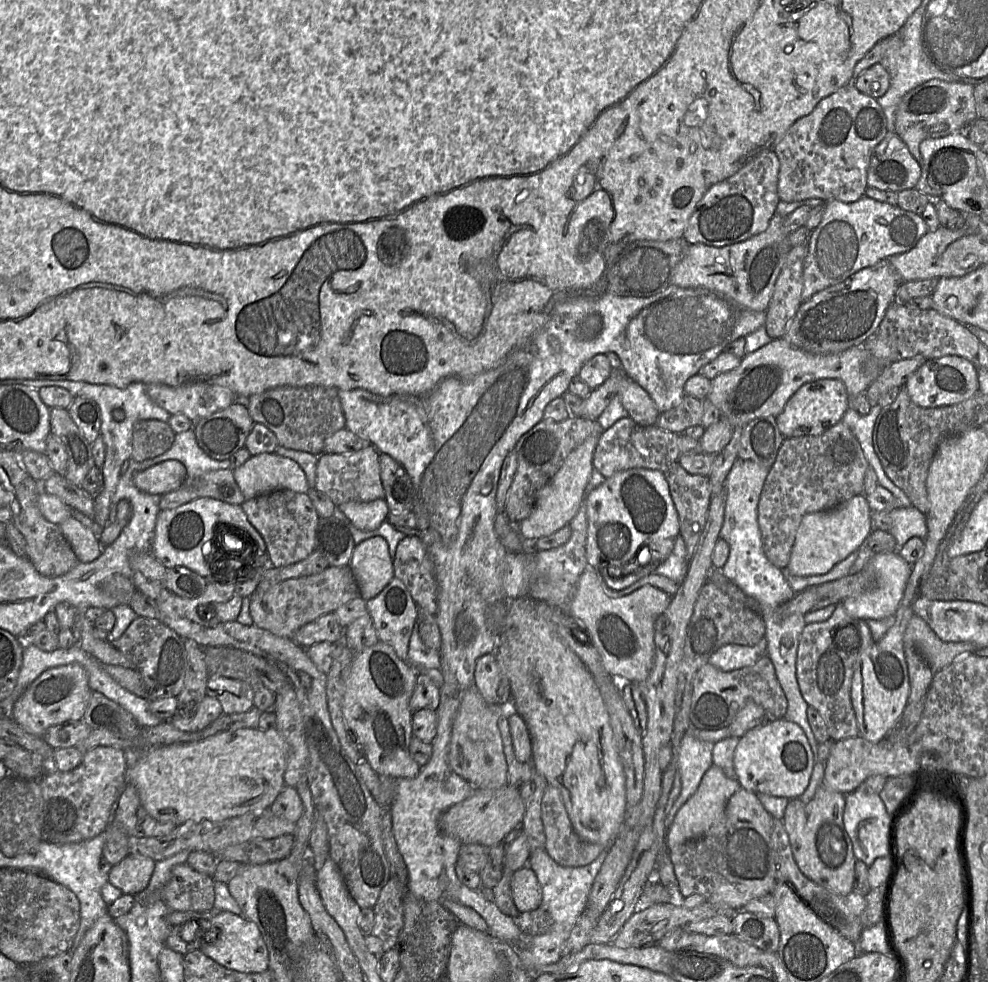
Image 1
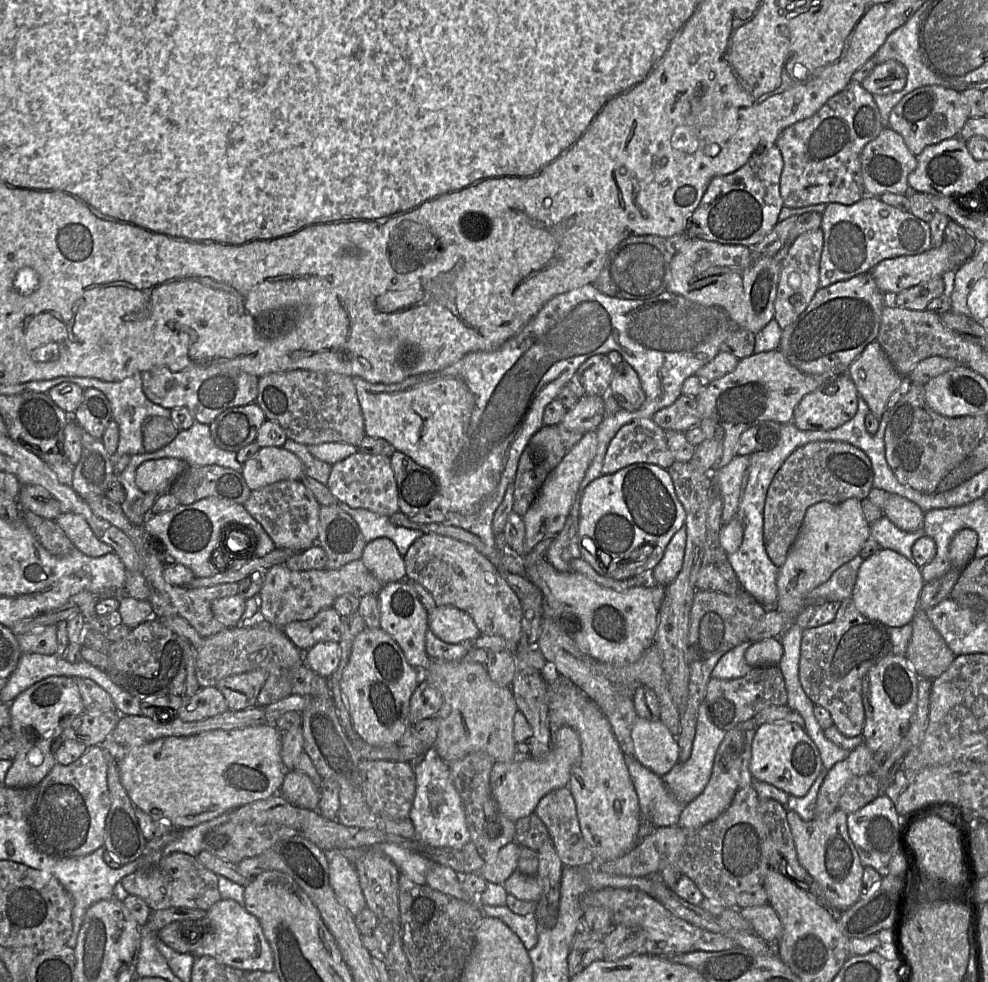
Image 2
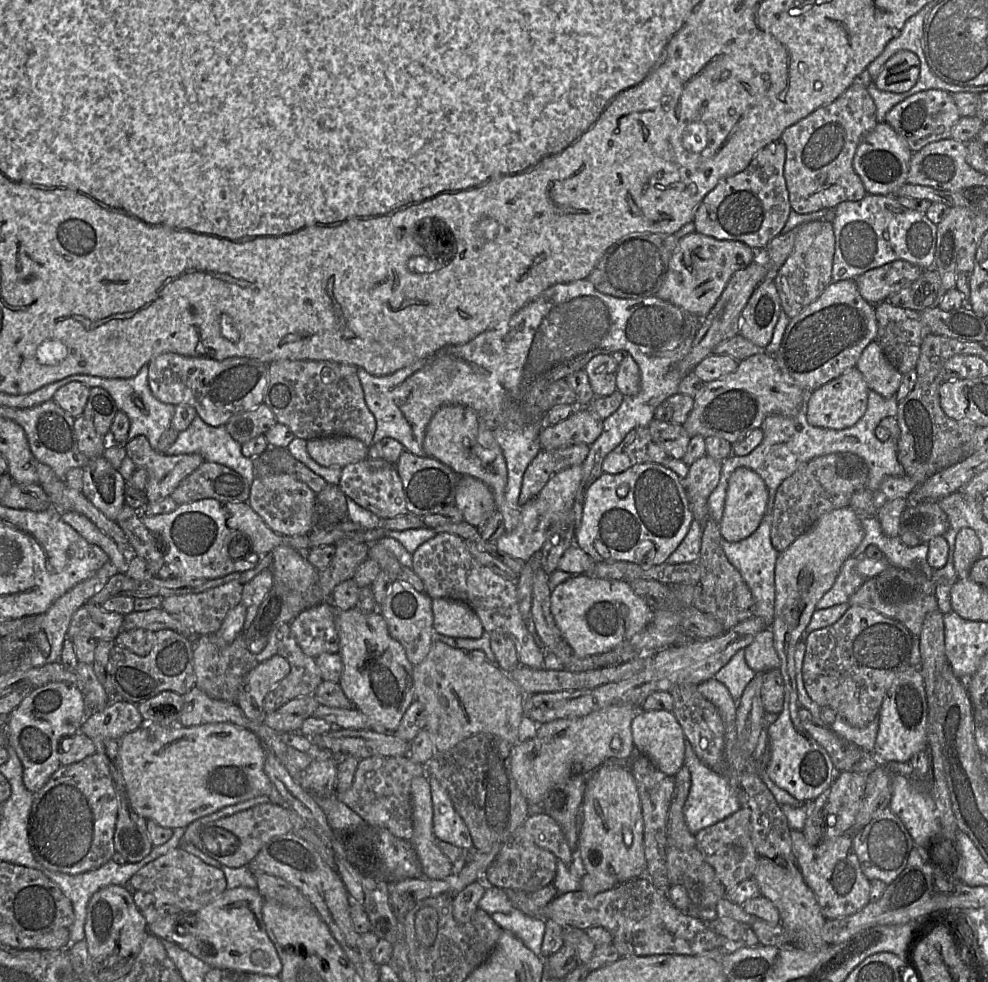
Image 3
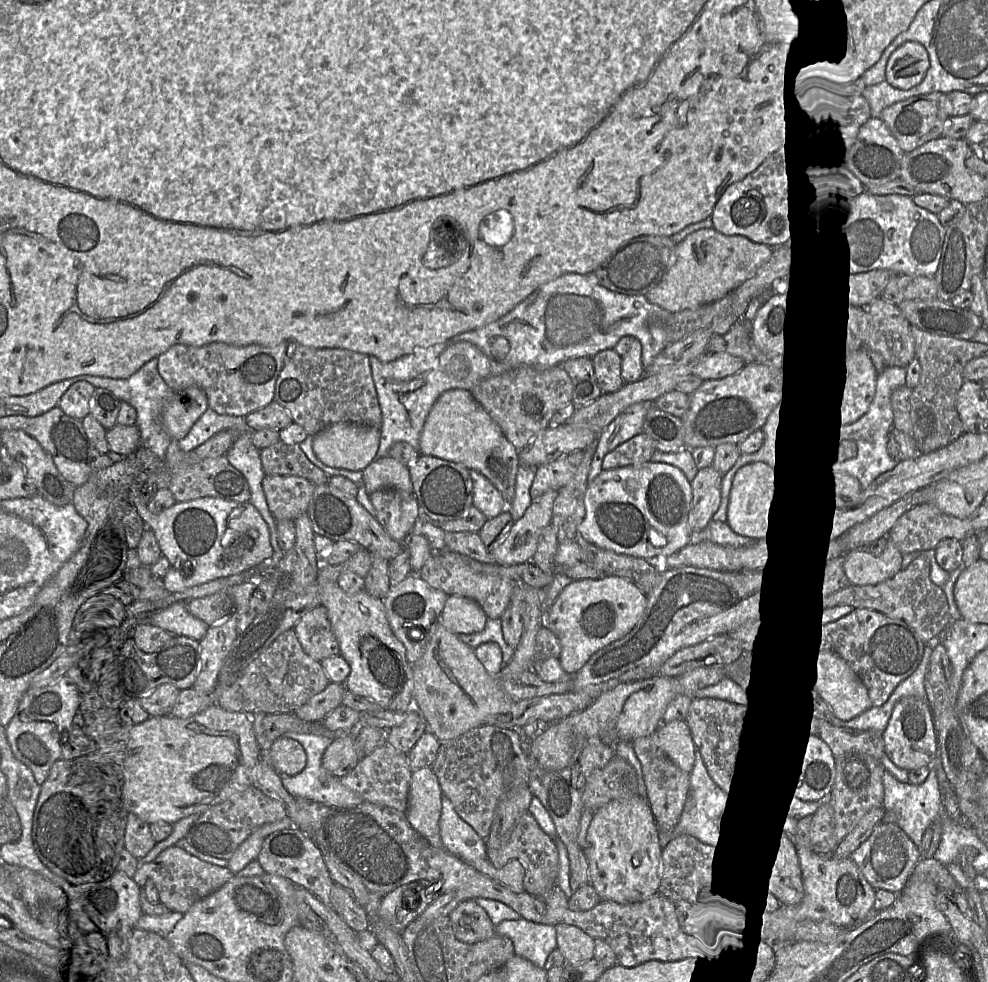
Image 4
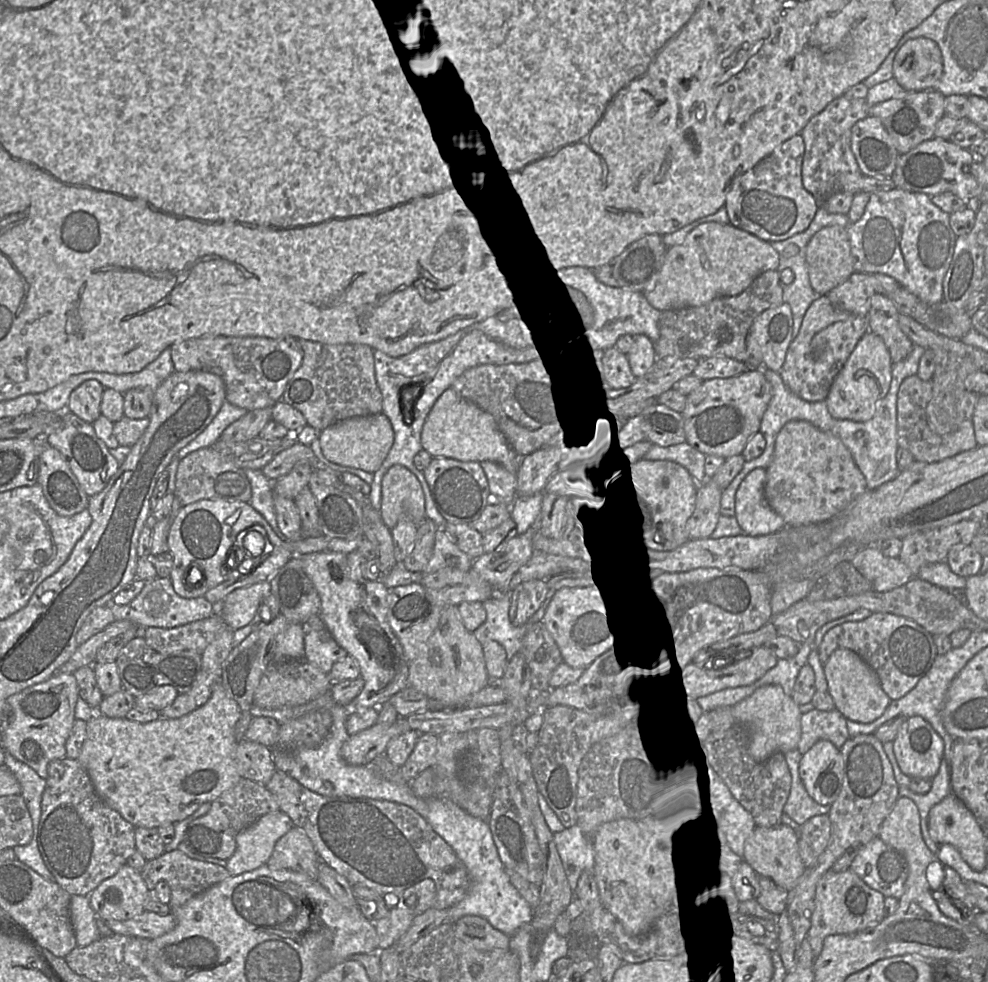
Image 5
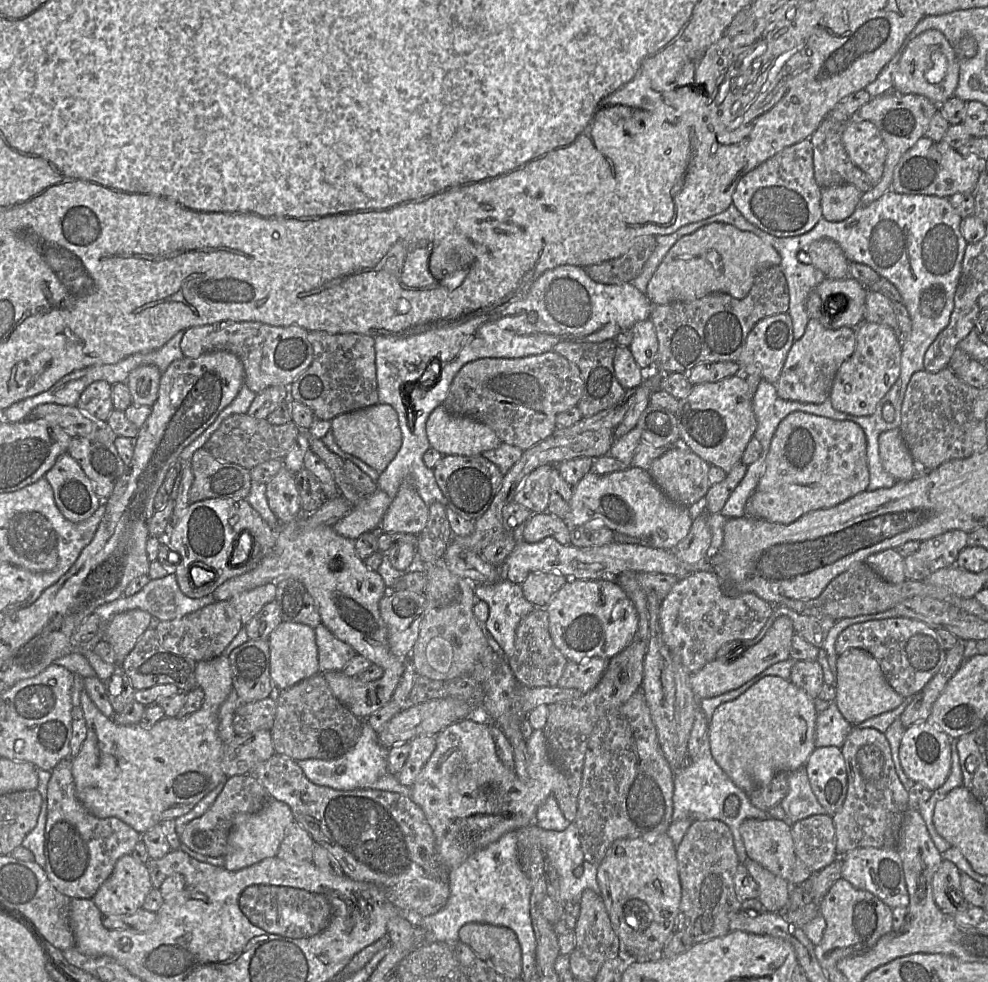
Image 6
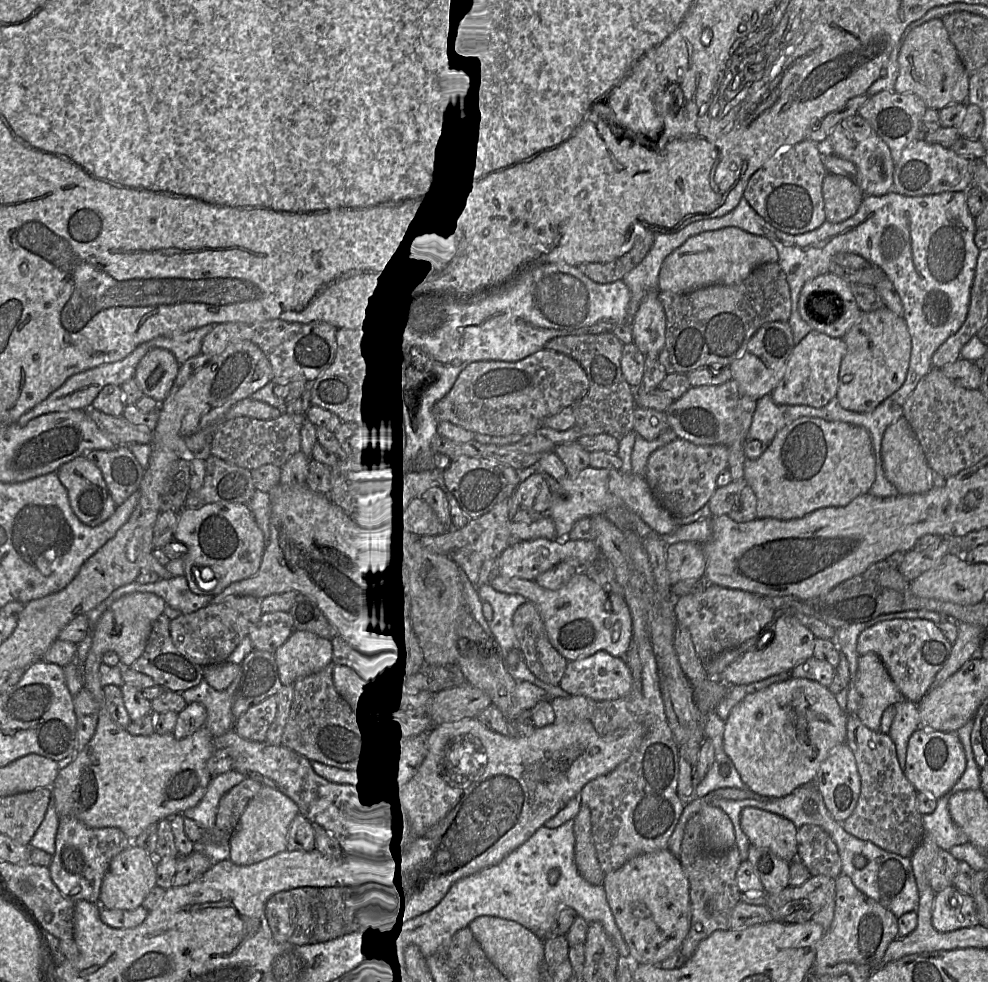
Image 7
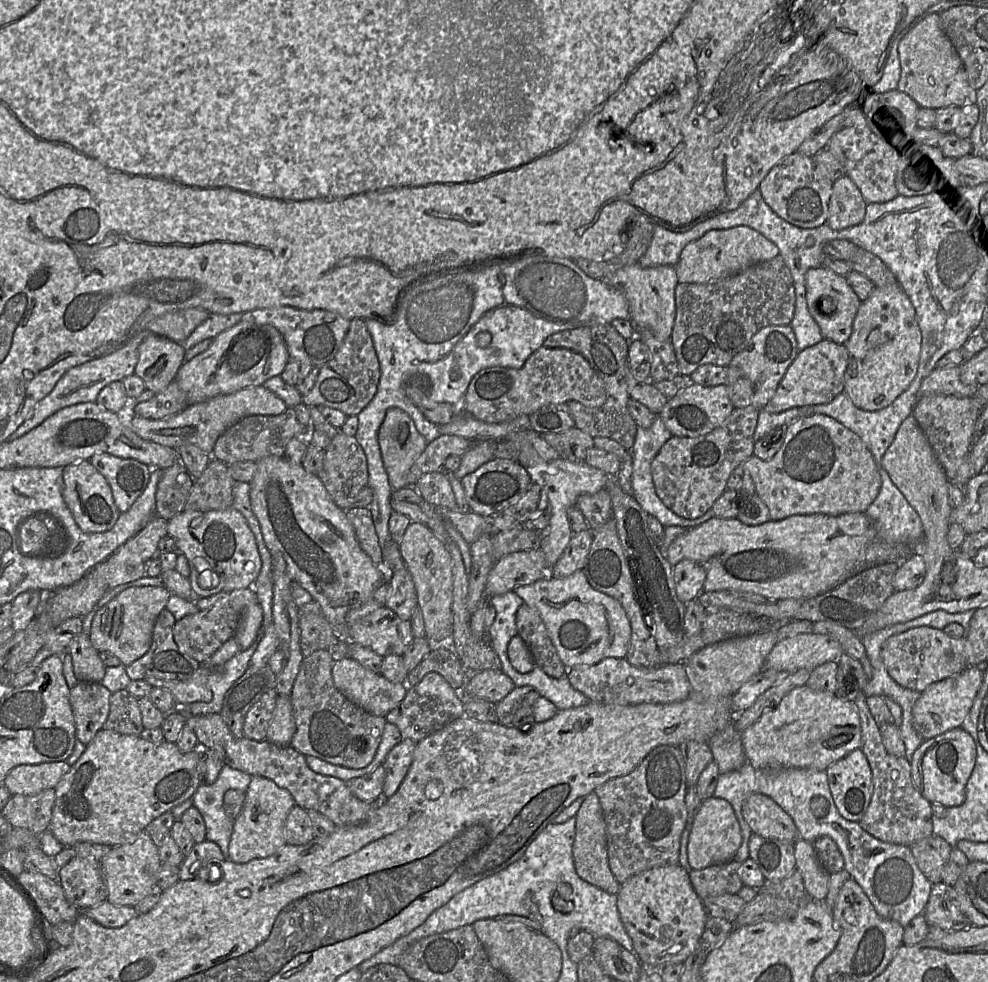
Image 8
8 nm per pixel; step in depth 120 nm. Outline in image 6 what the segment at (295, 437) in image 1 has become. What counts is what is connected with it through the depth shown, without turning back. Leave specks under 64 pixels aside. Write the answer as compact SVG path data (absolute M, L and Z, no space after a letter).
M309 331L315 354L310 366L289 385L289 399L312 410L317 420L331 421L336 416L379 403L373 336Z

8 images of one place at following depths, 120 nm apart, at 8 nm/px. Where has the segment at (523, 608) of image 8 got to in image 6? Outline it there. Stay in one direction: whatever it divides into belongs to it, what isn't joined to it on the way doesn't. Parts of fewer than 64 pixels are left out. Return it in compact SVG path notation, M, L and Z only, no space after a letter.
M536 607L520 621L516 629L514 653L507 662L517 682L523 688L558 686L568 660L550 637L548 615L545 609Z

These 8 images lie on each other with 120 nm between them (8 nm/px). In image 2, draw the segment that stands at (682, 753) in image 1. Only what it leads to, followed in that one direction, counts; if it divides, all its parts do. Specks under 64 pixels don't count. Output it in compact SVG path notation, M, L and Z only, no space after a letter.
M702 701L698 709L695 736L689 759L684 763L677 762L667 774L661 777L670 793L682 804L686 805L694 800L708 784L717 749L726 733L709 720L706 705Z

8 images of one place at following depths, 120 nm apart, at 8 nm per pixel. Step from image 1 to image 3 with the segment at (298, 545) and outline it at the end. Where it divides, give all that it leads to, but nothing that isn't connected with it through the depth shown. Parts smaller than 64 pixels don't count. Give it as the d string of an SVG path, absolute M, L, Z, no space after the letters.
M275 473L254 479L247 502L275 533L300 536L308 535L313 528L316 496L304 482L286 473Z

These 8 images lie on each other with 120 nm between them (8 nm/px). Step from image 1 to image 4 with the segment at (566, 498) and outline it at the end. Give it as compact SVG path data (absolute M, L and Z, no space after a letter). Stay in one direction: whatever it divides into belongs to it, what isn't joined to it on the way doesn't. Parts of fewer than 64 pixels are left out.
M549 490L532 499L524 515L513 523L505 540L490 550L496 564L511 566L531 561L542 531L551 523L557 496L557 490Z

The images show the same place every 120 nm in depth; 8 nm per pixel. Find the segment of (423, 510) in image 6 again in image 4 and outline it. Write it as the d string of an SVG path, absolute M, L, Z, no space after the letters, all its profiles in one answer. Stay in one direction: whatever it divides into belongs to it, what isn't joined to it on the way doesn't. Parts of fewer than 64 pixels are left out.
M393 457L375 458L362 471L362 474L368 494L381 489L395 489L413 493L413 484L407 465Z

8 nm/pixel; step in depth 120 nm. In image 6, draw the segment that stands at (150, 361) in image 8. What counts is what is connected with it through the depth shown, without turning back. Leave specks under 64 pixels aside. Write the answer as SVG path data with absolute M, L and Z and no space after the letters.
M154 365L133 369L126 380L132 404L151 407L157 400L162 373Z

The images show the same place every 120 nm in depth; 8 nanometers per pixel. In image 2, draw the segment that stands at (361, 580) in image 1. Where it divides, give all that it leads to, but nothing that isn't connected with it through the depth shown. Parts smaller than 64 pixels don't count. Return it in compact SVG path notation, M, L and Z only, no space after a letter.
M387 537L367 542L360 560L383 585L406 578L404 558Z

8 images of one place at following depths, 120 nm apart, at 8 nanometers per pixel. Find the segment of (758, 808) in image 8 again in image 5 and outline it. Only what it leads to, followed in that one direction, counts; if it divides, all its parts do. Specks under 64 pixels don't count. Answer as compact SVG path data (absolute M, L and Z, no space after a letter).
M779 824L774 827L755 827L749 838L743 862L748 864L758 876L771 879L778 887L789 891L795 887L806 870L798 851L798 832Z

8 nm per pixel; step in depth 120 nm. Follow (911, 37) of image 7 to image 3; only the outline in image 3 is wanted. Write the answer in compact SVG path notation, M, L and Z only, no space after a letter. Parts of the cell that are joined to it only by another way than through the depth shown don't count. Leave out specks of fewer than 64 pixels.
M901 50L891 56L883 65L872 83L882 91L902 93L910 90L920 74L920 60L916 54Z

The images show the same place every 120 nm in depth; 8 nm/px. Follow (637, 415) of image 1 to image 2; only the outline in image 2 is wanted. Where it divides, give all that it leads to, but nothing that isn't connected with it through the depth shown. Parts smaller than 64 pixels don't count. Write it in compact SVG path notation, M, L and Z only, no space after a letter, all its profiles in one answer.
M624 360L614 369L609 393L617 400L620 407L627 411L638 410L645 402L645 393L638 374Z

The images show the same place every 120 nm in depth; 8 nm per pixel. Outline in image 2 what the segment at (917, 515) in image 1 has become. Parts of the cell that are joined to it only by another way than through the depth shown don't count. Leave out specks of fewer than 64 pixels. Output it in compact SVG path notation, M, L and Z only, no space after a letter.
M885 515L870 525L870 538L881 548L896 551L911 561L913 561L912 546L924 535L923 528L916 531L901 530Z

